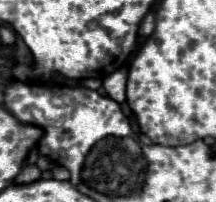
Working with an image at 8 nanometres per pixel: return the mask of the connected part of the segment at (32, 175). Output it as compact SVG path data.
M26 165L20 175L16 177L16 183L32 183L40 179L40 169L36 165Z

